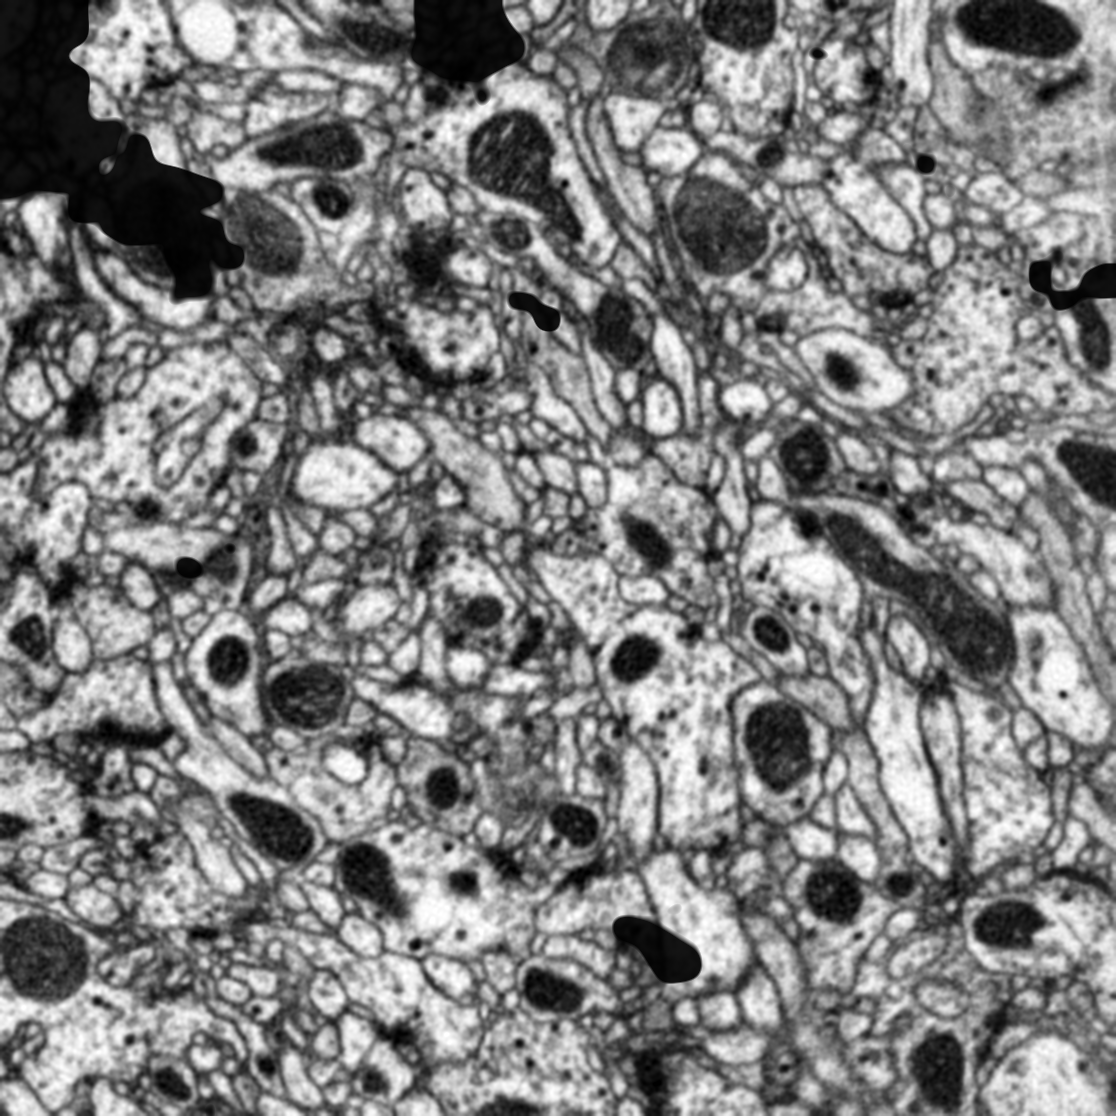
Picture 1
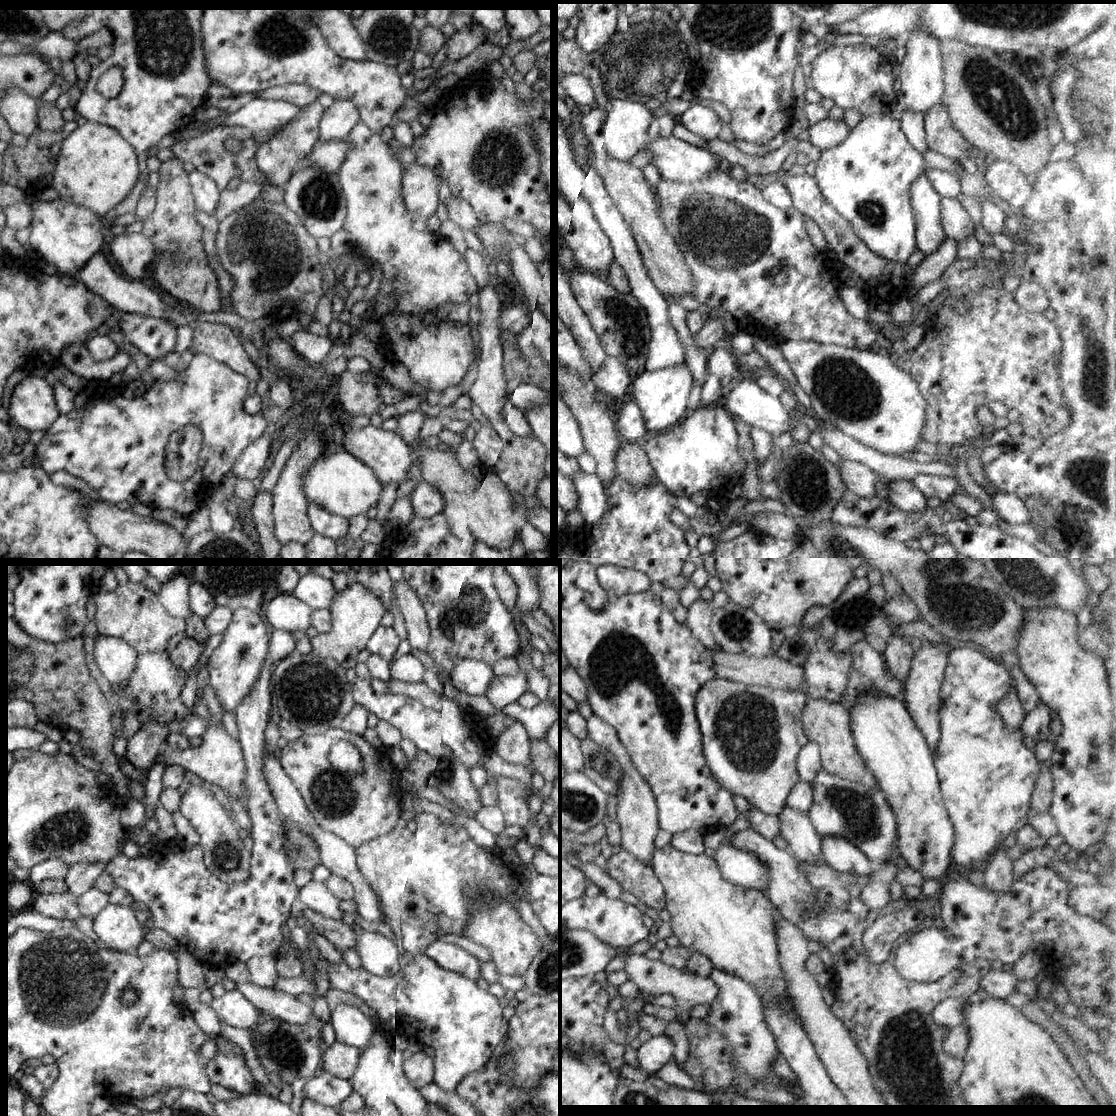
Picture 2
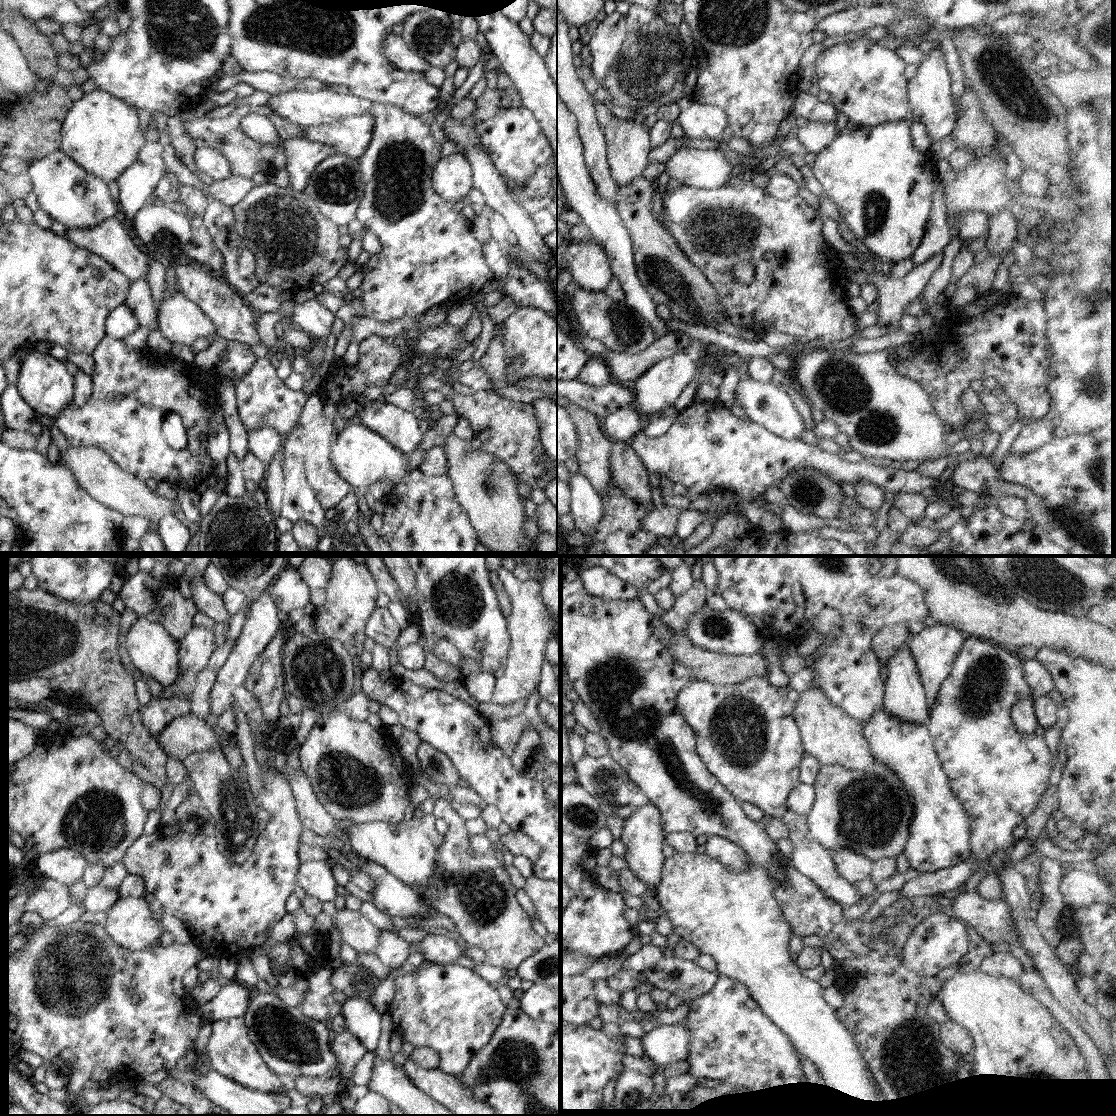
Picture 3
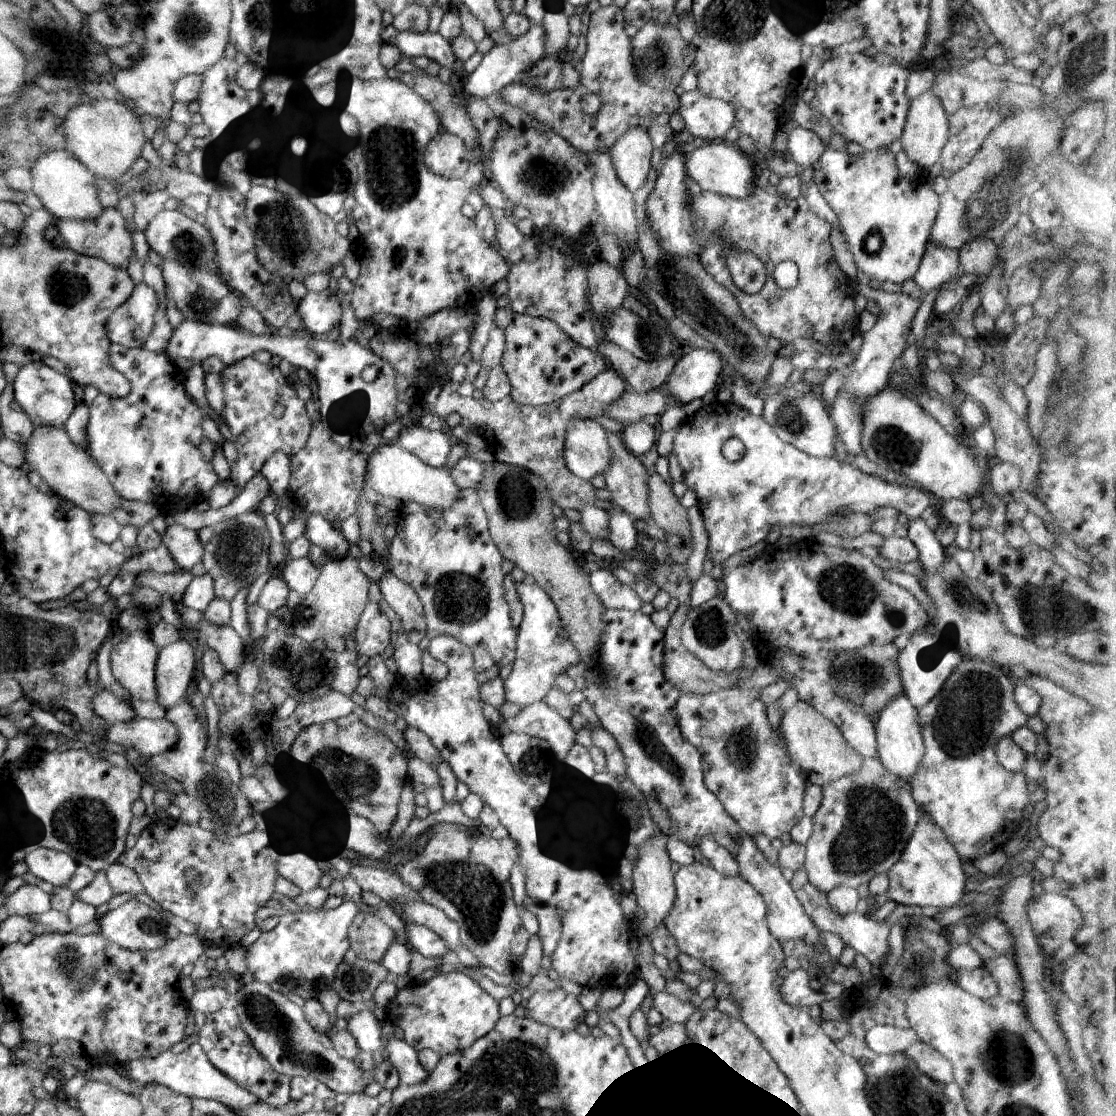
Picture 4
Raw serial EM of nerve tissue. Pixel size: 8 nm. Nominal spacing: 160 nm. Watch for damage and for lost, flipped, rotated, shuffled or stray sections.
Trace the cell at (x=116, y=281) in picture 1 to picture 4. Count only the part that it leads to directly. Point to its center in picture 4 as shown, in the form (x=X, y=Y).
(x=107, y=238)

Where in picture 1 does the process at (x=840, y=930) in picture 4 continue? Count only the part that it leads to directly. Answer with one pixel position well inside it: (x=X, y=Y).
(x=816, y=844)

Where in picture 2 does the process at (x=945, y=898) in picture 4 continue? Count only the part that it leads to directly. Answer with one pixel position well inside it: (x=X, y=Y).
(x=893, y=748)

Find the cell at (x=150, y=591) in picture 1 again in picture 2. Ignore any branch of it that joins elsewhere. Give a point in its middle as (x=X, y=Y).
(x=174, y=595)

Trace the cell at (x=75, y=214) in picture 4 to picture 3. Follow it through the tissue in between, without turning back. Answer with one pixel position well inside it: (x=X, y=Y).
(x=67, y=193)

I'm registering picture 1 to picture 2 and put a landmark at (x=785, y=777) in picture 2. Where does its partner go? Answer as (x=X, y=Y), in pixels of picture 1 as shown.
(x=807, y=797)

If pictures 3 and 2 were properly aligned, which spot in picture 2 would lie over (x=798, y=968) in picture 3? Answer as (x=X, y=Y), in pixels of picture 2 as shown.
(x=794, y=974)

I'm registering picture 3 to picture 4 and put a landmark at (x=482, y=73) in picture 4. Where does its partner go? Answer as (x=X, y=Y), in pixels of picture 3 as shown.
(x=499, y=90)

